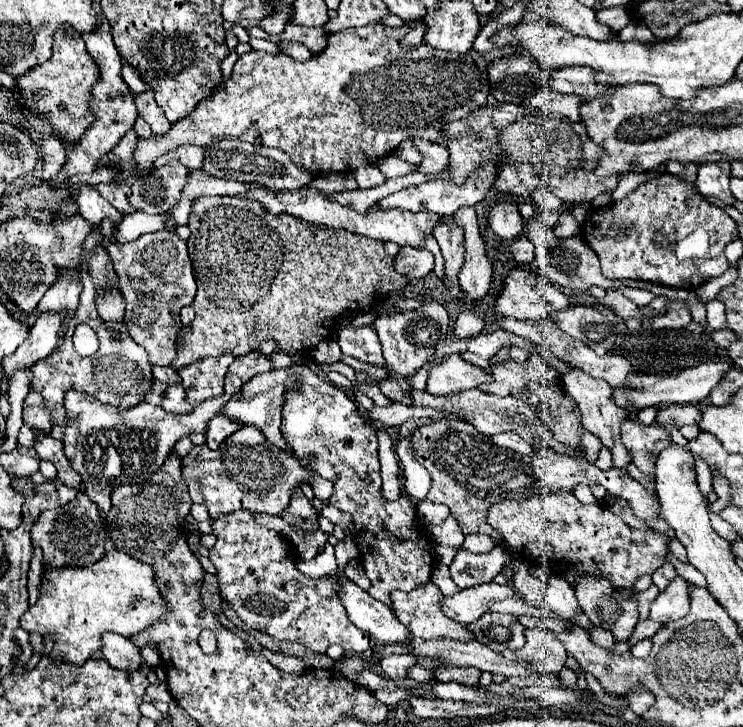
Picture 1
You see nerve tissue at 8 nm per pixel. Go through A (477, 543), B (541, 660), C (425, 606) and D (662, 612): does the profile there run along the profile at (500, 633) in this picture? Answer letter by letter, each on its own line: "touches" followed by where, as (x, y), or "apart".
A: apart
B: touches (521, 646)
C: touches (471, 631)
D: apart

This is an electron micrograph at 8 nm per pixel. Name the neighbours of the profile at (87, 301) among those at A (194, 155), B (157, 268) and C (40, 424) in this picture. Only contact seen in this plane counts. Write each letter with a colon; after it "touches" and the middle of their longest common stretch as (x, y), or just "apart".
A: apart
B: touches (138, 344)
C: touches (45, 405)

